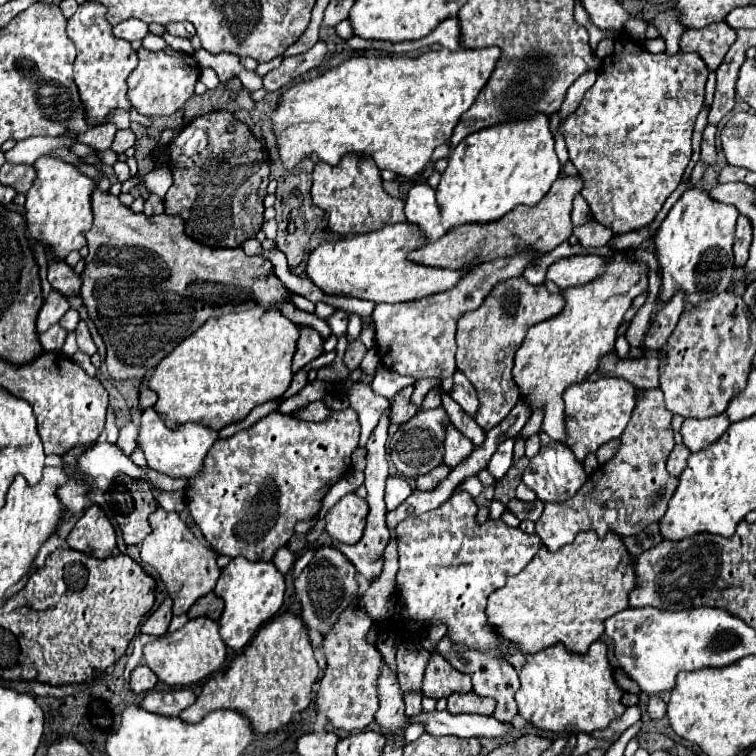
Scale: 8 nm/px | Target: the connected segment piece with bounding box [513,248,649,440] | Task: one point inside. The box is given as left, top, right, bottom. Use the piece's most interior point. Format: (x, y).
(562, 350)

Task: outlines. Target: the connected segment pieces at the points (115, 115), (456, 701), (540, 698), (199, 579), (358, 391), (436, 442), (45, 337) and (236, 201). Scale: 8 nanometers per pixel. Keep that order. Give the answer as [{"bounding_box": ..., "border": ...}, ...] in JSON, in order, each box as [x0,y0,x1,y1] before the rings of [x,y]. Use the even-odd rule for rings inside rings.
[{"bounding_box":[107,110,129,128],"border":[[[111,110],[111,114],[107,116],[107,122],[115,124],[117,128],[129,128],[129,112],[125,112],[125,110]]]},{"bounding_box":[447,692,497,714],"border":[[[475,692],[453,694],[447,700],[447,710],[451,714],[461,714],[461,712],[469,712],[469,714],[493,714],[495,706],[497,706],[497,702],[493,698],[483,698],[483,696],[477,696]]]},{"bounding_box":[515,642,627,734],"border":[[[593,642],[587,654],[573,654],[563,644],[529,654],[519,678],[521,688],[515,694],[519,714],[541,730],[593,734],[595,730],[605,730],[613,720],[621,718],[627,708],[621,704],[623,690],[613,680],[607,646],[603,642]]]},{"bounding_box":[141,506,221,614],"border":[[[159,506],[149,516],[149,524],[153,530],[141,542],[141,560],[159,572],[169,596],[173,598],[173,614],[185,614],[197,598],[215,588],[215,582],[221,574],[221,568],[215,562],[217,556],[191,532],[185,520],[181,520],[179,512],[167,512]]]},{"bounding_box":[349,384,389,446],"border":[[[355,384],[349,390],[349,404],[359,414],[359,424],[361,424],[361,440],[359,440],[359,444],[365,446],[371,430],[379,422],[381,412],[389,406],[389,400],[383,398],[383,396],[373,394],[369,384]]]},{"bounding_box":[391,406,449,478],"border":[[[439,406],[435,410],[419,410],[409,422],[401,424],[399,430],[391,436],[391,458],[395,468],[405,478],[415,478],[419,474],[429,472],[431,468],[439,466],[443,460],[443,434],[449,424],[445,410]]]},{"bounding_box":[39,324,67,352],"border":[[[55,324],[47,332],[43,332],[39,336],[39,340],[41,340],[41,346],[45,352],[59,352],[65,342],[65,336],[67,336],[67,330],[61,328],[59,324]]]},{"bounding_box":[165,110,269,248],"border":[[[219,110],[219,112],[211,112],[205,116],[195,118],[193,124],[187,126],[187,134],[193,134],[195,128],[203,128],[207,132],[209,144],[203,152],[185,158],[183,154],[171,152],[171,160],[183,162],[183,168],[171,168],[173,172],[173,186],[169,188],[167,196],[165,196],[165,214],[177,214],[183,218],[185,222],[185,232],[207,244],[207,246],[215,246],[215,248],[237,248],[241,246],[245,240],[255,238],[255,234],[261,230],[263,224],[263,198],[267,196],[267,184],[269,184],[269,160],[265,158],[265,148],[263,142],[259,142],[249,126],[241,120],[237,120],[231,112],[227,110]]]}]

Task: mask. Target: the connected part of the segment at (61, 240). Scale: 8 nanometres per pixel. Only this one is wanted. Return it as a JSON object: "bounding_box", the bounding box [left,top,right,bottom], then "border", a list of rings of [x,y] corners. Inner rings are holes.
{"bounding_box":[27,156,95,258],"border":[[[41,156],[35,164],[37,178],[27,192],[27,222],[29,236],[39,244],[53,250],[57,258],[65,258],[71,250],[85,246],[85,234],[91,228],[91,194],[95,190],[95,180],[85,176],[75,164],[69,164],[61,158]]]}

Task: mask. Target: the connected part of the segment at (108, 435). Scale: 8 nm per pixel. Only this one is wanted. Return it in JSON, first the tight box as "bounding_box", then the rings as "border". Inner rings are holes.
{"bounding_box":[105,407,119,444],"border":[[[108,407],[106,413],[106,422],[105,422],[105,438],[108,442],[112,444],[117,443],[119,431],[116,429],[116,418],[113,413],[113,410]]]}

